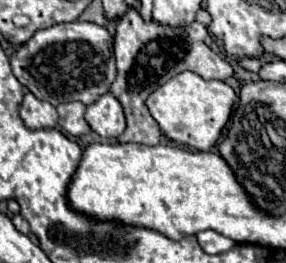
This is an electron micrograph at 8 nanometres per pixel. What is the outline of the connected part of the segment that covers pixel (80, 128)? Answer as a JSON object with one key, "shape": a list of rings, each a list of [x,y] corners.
{"shape":[[[77,101],[61,103],[61,105],[57,105],[57,113],[59,113],[59,125],[67,133],[71,133],[75,137],[91,133],[91,127],[83,119],[83,115],[85,115],[85,105],[83,103],[77,103]]]}

